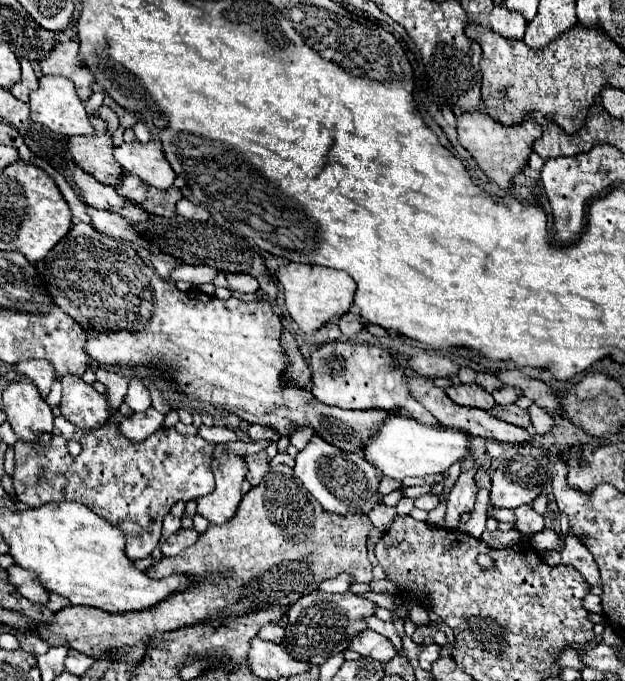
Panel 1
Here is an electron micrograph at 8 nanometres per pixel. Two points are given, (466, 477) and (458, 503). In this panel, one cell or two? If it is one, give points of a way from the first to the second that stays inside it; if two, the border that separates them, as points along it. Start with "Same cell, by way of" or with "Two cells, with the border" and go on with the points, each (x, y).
Same cell, by way of (465, 492)

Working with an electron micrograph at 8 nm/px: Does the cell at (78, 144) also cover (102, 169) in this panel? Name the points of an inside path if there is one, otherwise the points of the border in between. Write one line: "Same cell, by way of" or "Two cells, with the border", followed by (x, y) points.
Same cell, by way of (91, 153)

